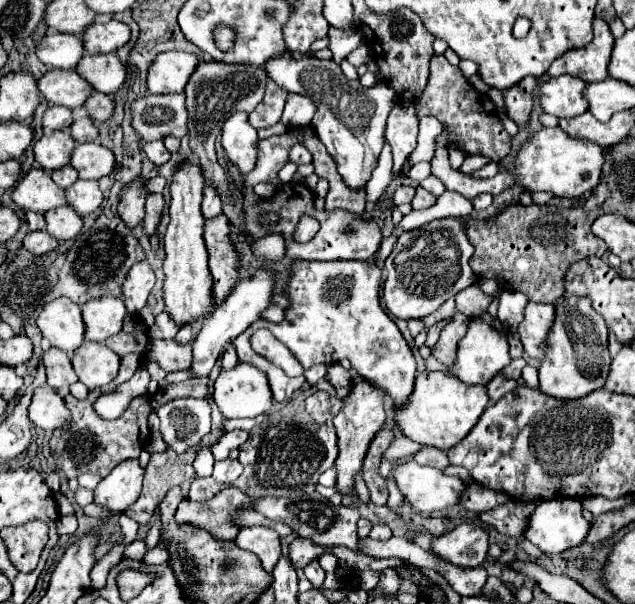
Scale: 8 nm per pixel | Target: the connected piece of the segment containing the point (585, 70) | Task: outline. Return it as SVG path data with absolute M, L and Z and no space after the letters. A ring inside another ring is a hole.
M594 21L594 39L572 53L564 53L552 65L548 75L574 75L586 83L602 81L608 77L608 61L614 45L614 35L608 29L606 21Z

